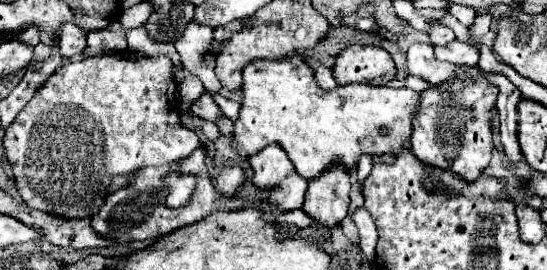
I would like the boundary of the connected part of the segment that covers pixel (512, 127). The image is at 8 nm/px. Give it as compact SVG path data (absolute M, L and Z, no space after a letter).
M488 75L488 79L500 89L498 95L498 113L500 113L500 137L502 137L502 147L510 161L520 159L520 147L518 147L518 137L516 137L516 105L520 101L518 89L502 75Z

